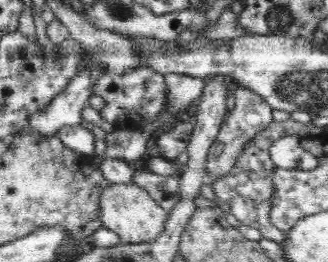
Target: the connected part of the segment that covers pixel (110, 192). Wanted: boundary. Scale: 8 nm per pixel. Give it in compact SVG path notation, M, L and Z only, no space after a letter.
M133 182L110 183L108 187L101 189L98 201L102 225L115 231L121 243L154 241L156 237L162 235L166 221L169 219L169 214L158 206L150 194Z

